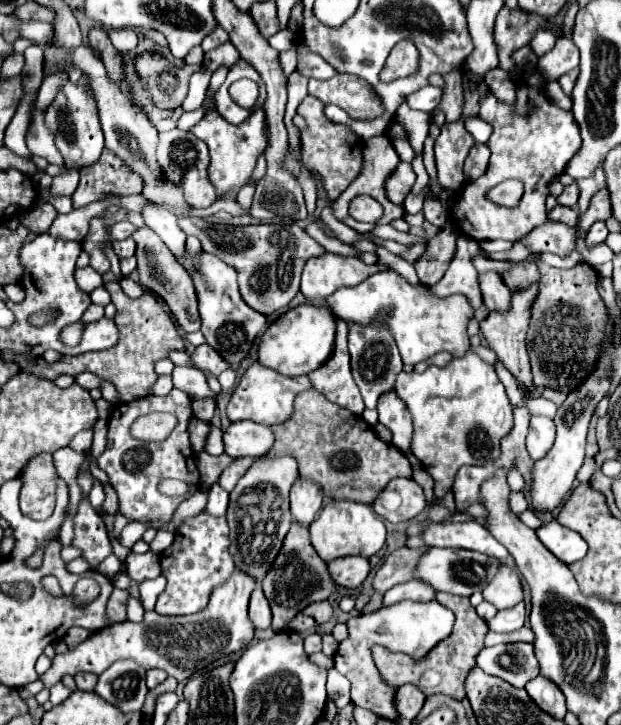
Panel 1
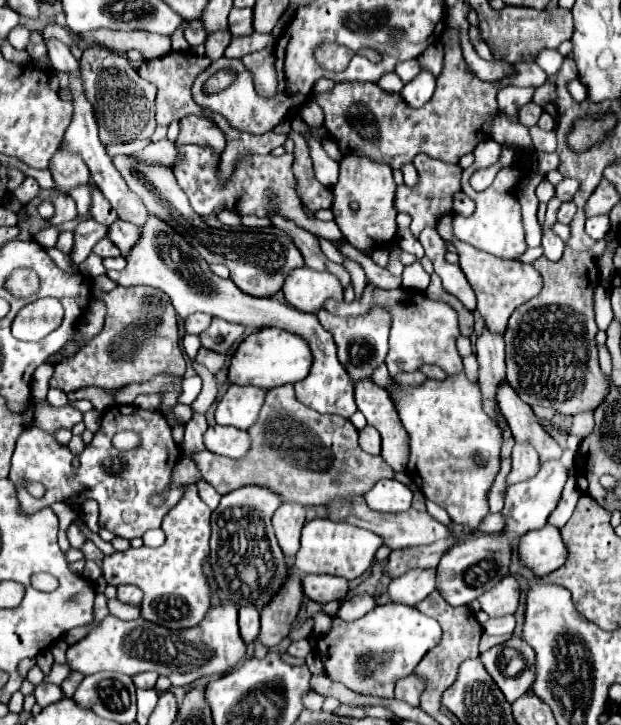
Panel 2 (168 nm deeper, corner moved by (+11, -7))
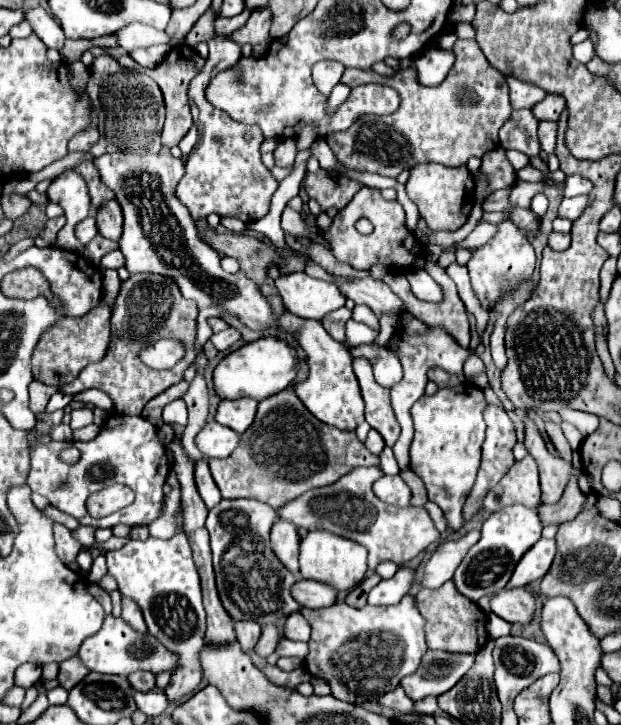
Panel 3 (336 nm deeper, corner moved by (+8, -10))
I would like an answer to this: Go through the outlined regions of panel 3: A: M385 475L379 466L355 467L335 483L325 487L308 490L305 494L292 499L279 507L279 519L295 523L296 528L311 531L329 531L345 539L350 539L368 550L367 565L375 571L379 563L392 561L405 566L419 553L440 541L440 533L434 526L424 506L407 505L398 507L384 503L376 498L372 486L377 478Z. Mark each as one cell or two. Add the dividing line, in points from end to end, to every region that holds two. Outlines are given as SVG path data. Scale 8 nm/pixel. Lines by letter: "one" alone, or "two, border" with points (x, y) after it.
A: one

